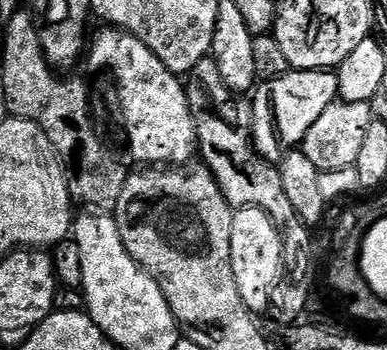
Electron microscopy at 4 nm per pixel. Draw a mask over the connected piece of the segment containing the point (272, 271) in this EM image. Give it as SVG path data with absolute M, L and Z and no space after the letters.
M238 209L233 214L231 223L231 267L235 271L235 283L239 283L239 295L243 295L243 303L255 315L270 308L273 292L283 280L283 247L281 246L281 232L275 223L261 209Z

